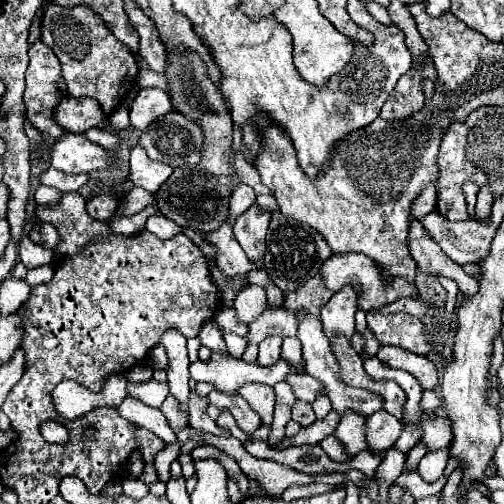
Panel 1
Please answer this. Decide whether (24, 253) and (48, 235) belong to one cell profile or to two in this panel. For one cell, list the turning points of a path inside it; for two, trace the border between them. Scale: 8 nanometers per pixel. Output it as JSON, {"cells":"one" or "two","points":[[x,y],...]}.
{"cells":"two","points":[[40,244],[41,246],[43,246],[43,248],[54,251]]}

